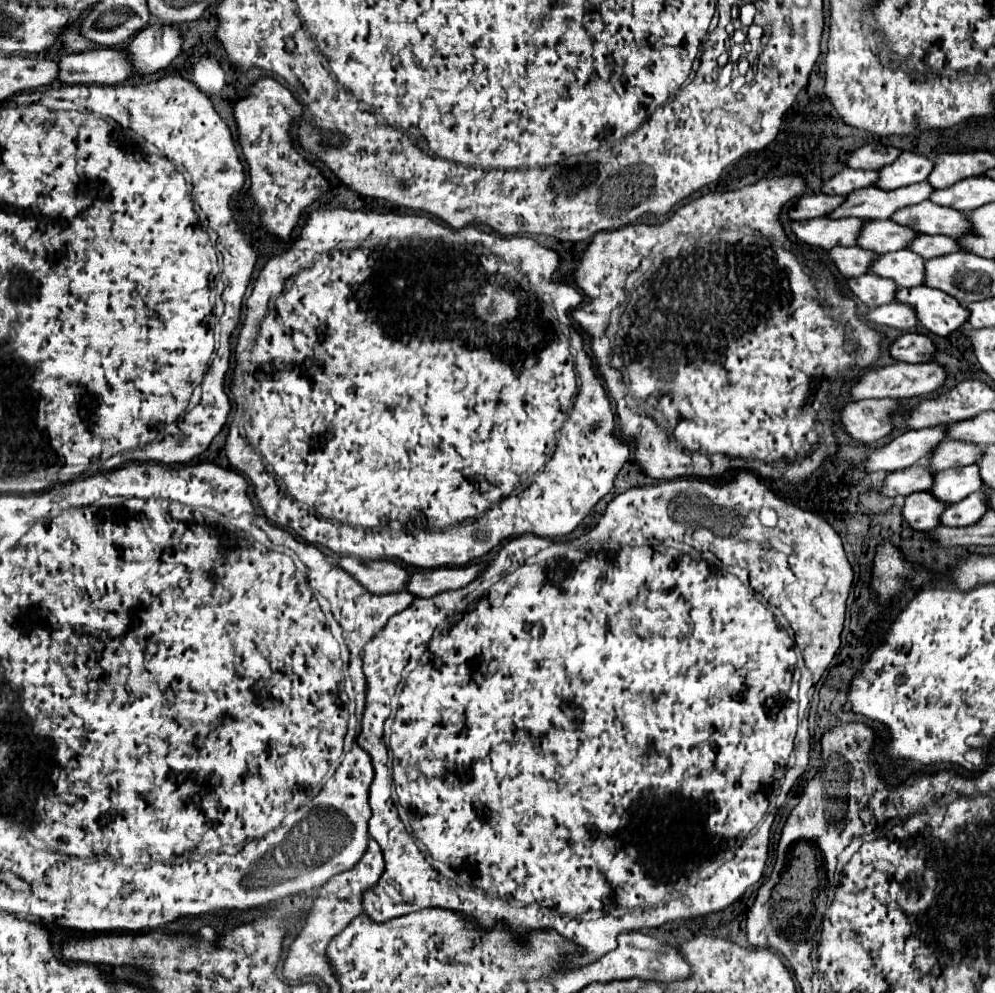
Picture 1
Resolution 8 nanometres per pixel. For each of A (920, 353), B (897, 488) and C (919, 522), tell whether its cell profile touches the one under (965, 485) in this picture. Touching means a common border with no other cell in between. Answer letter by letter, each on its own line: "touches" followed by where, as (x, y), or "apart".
A: apart
B: touches (933, 482)
C: touches (938, 497)

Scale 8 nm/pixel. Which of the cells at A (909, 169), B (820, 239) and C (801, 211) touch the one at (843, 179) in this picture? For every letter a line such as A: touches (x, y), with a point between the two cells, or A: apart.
A: touches (879, 178)
B: apart
C: touches (833, 194)

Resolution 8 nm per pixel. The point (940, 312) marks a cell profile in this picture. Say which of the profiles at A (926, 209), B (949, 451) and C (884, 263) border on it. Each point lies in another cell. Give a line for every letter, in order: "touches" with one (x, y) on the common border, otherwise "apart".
A: apart
B: apart
C: touches (911, 287)

